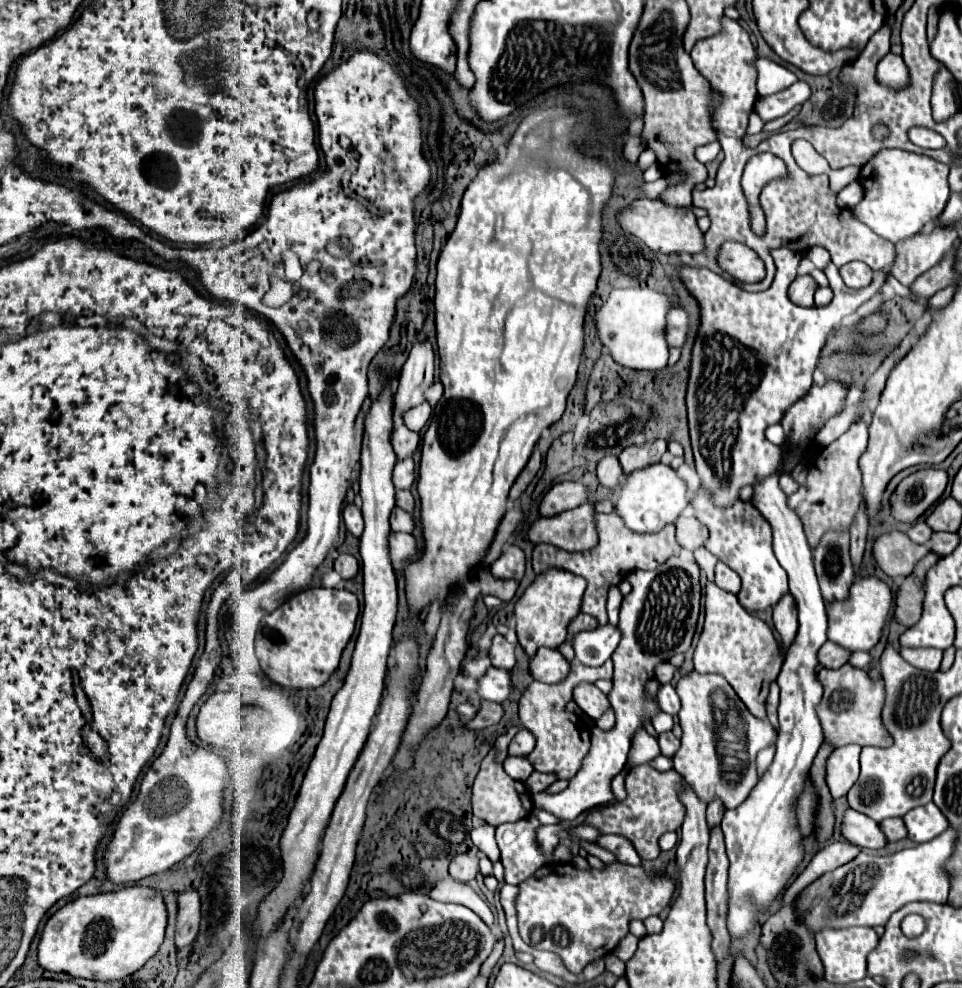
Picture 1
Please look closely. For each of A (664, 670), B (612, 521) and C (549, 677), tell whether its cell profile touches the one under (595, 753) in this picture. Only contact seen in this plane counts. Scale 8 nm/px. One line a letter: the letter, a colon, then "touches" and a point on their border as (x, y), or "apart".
A: touches (657, 666)
B: touches (654, 567)
C: apart

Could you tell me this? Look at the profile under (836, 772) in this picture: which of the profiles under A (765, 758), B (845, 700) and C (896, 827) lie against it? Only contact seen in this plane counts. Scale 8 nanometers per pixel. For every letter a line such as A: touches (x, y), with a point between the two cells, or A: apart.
A: apart
B: touches (849, 743)
C: apart

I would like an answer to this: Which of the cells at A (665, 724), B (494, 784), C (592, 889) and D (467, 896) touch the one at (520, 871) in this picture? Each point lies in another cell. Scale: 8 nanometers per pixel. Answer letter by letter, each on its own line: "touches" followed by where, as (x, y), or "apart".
A: apart
B: touches (512, 821)
C: touches (542, 867)
D: apart

